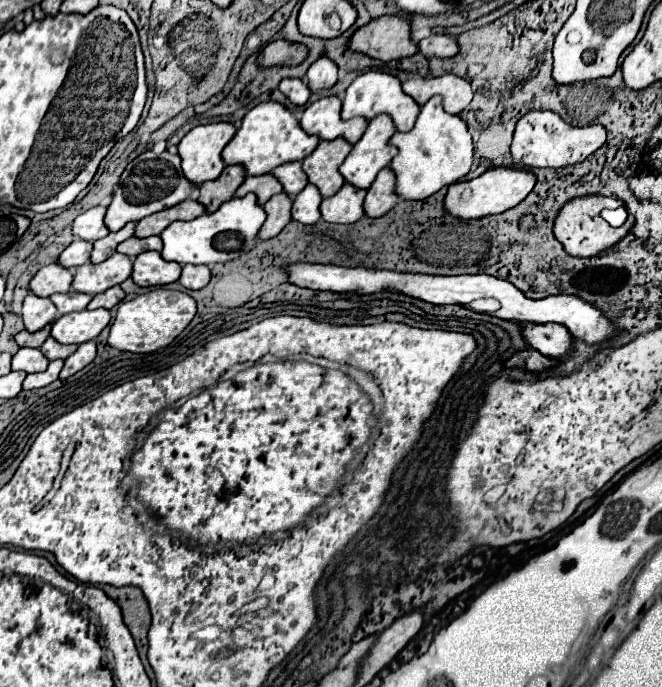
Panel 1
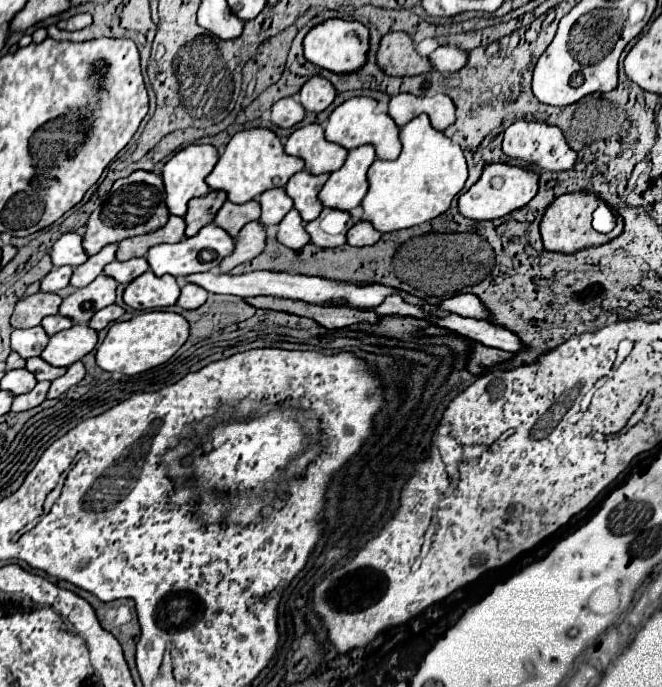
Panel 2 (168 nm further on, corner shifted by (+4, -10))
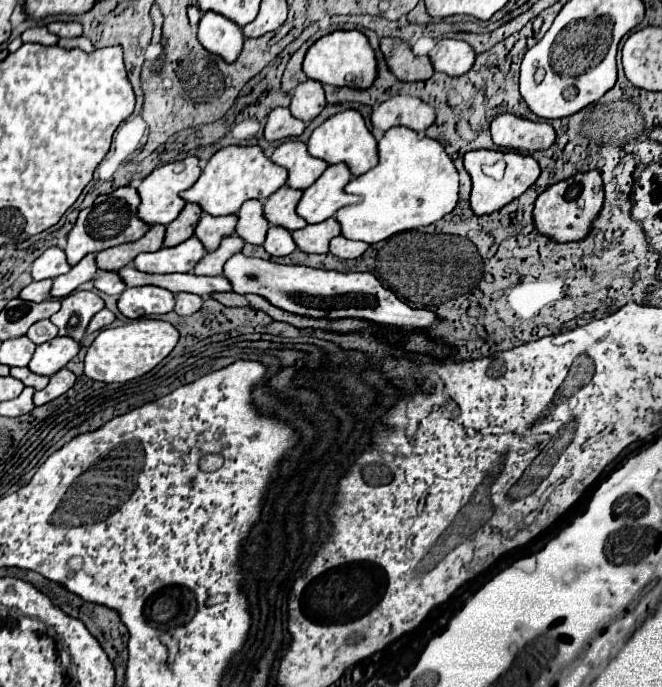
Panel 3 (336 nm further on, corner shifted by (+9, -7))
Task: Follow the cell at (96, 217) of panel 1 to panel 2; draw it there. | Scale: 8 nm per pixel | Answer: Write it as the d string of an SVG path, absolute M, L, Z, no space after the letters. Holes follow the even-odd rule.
M64 233L52 247L50 251L50 259L54 267L78 267L82 265L88 257L84 255L82 247L80 247L80 235L78 233Z

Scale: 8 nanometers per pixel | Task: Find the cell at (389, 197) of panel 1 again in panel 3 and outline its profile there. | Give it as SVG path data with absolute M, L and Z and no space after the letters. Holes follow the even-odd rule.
M335 236L335 238L331 240L329 252L335 254L335 256L339 256L339 258L357 258L357 256L361 256L367 248L369 248L369 244L355 242L355 240L347 240L345 236Z

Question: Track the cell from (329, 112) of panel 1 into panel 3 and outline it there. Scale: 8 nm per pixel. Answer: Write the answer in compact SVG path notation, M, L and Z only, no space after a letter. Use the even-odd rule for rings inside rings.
M287 140L275 148L271 160L289 170L287 184L291 188L309 188L327 168L323 160L307 152L307 144L301 140Z

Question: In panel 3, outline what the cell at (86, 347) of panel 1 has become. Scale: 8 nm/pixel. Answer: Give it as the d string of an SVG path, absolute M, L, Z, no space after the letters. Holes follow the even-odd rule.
M61 368L57 374L51 376L51 382L47 384L47 388L35 392L35 396L33 396L35 406L41 406L41 404L47 404L47 402L55 400L57 396L65 394L73 384L75 384L75 374L67 368Z

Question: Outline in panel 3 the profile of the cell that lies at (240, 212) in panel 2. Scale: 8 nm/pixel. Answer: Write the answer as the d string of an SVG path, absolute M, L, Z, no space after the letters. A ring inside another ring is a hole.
M203 214L197 228L195 228L195 236L199 240L203 240L203 246L207 252L217 250L221 240L233 232L235 232L235 214L231 214L231 216L207 216L207 214Z

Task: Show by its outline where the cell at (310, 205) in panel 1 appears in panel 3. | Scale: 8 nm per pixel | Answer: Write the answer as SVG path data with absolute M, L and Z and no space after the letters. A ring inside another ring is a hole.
M271 226L263 246L271 256L287 256L295 250L295 240L293 240L291 232L287 232L287 228Z

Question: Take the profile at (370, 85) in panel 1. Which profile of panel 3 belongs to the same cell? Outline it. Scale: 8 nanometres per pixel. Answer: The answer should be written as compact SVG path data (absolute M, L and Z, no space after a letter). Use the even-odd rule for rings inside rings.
M343 110L331 118L327 118L321 126L317 126L307 142L309 154L323 158L327 164L339 164L345 162L351 168L353 176L359 176L367 170L371 170L379 162L379 148L377 148L377 138L373 132L367 128L365 118L359 110Z

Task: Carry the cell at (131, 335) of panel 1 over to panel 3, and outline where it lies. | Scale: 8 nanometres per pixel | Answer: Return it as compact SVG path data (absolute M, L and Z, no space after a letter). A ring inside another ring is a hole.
M137 318L121 326L105 328L93 340L85 356L85 372L99 382L127 382L153 370L177 344L179 330L165 320Z

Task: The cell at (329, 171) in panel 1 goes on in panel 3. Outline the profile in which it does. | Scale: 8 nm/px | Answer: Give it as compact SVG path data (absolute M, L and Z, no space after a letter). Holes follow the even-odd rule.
M281 186L277 192L273 192L267 200L265 200L265 216L271 224L283 226L287 230L297 230L307 226L307 222L303 218L299 218L299 214L295 212L295 206L299 204L299 198L303 196L303 190L297 188L287 188Z

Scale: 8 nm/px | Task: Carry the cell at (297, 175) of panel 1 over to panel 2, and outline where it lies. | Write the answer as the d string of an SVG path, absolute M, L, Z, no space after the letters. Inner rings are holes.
M272 189L272 191L264 191L258 197L262 215L260 215L260 225L264 229L268 229L270 225L278 225L284 215L292 209L292 201L288 201L288 197L284 195L284 189Z

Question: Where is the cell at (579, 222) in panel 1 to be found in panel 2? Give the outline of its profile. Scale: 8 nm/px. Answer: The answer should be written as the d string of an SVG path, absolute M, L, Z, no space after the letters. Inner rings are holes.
M574 191L574 193L566 193L560 195L560 199L554 199L548 209L544 211L544 217L540 221L540 235L542 235L542 243L546 251L558 251L558 253L576 253L582 247L592 247L592 245L602 245L612 241L614 237L618 237L622 233L622 219L616 219L616 225L610 233L602 235L596 233L590 225L592 221L592 211L598 207L600 199L596 193L590 191Z

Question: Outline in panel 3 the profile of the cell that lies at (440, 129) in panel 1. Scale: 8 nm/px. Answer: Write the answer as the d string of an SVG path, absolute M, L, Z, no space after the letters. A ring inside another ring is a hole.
M399 126L381 136L379 164L363 176L355 176L345 190L357 194L361 202L335 212L341 234L351 240L375 244L393 234L433 224L449 214L457 204L459 172L441 142Z

